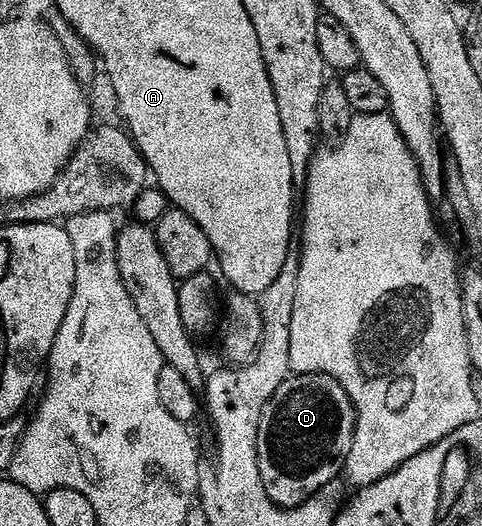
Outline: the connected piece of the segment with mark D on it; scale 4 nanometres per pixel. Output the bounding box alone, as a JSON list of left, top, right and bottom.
[258,374,356,507]

